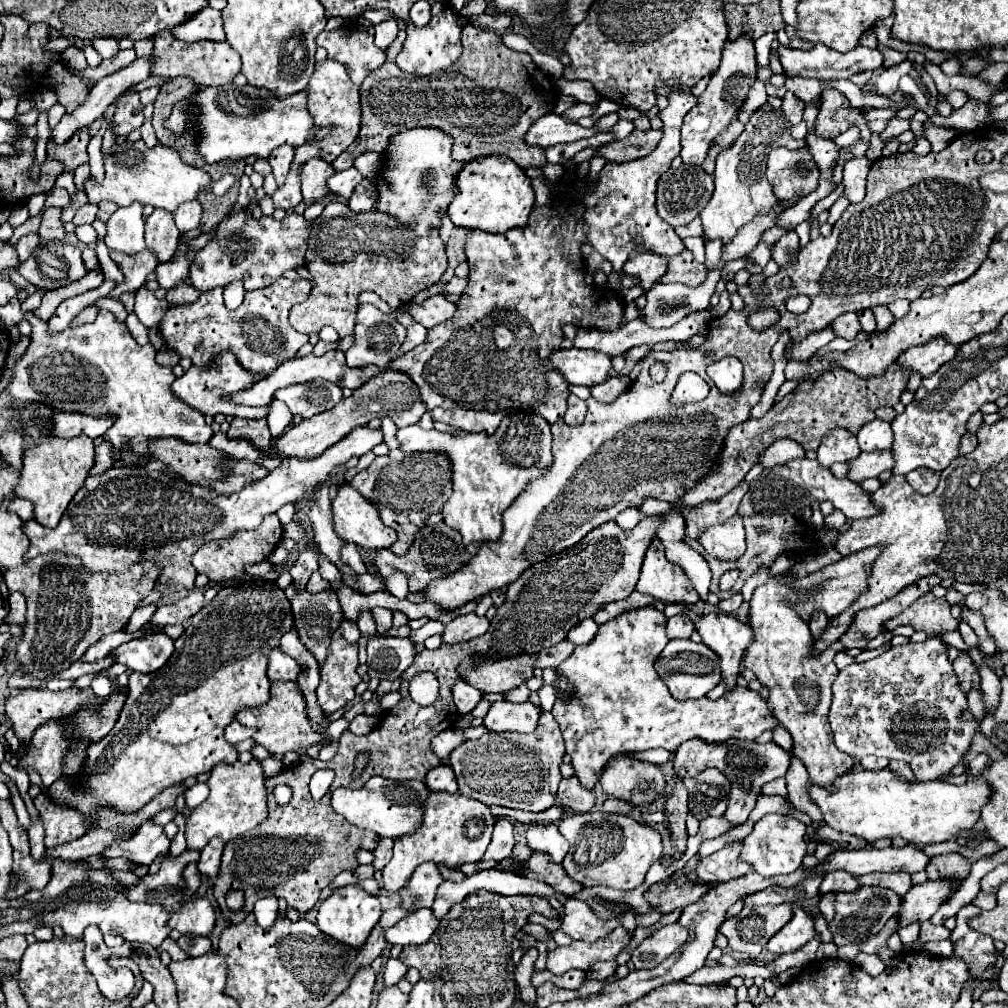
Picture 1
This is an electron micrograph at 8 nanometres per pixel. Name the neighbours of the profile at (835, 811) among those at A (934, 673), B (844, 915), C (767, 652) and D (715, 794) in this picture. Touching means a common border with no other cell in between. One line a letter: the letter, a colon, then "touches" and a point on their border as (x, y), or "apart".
A: touches (930, 780)
B: apart
C: touches (831, 782)
D: apart

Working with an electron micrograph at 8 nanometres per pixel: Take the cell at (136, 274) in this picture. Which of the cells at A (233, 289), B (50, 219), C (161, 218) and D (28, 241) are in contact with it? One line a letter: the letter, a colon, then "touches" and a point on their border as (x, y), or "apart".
A: apart
B: apart
C: touches (155, 253)
D: apart

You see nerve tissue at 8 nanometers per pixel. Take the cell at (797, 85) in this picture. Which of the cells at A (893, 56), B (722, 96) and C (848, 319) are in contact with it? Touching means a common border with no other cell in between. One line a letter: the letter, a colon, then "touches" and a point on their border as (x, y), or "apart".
A: apart
B: apart
C: apart

